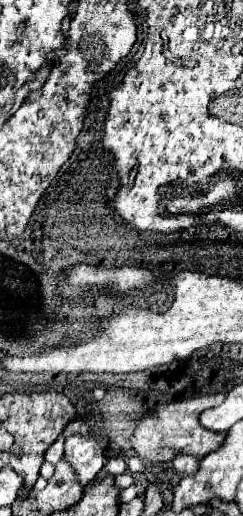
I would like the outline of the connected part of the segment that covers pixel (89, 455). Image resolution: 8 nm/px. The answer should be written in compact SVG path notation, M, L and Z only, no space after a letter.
M75 433L65 439L65 457L79 475L79 483L87 485L105 465L105 453L91 435Z

